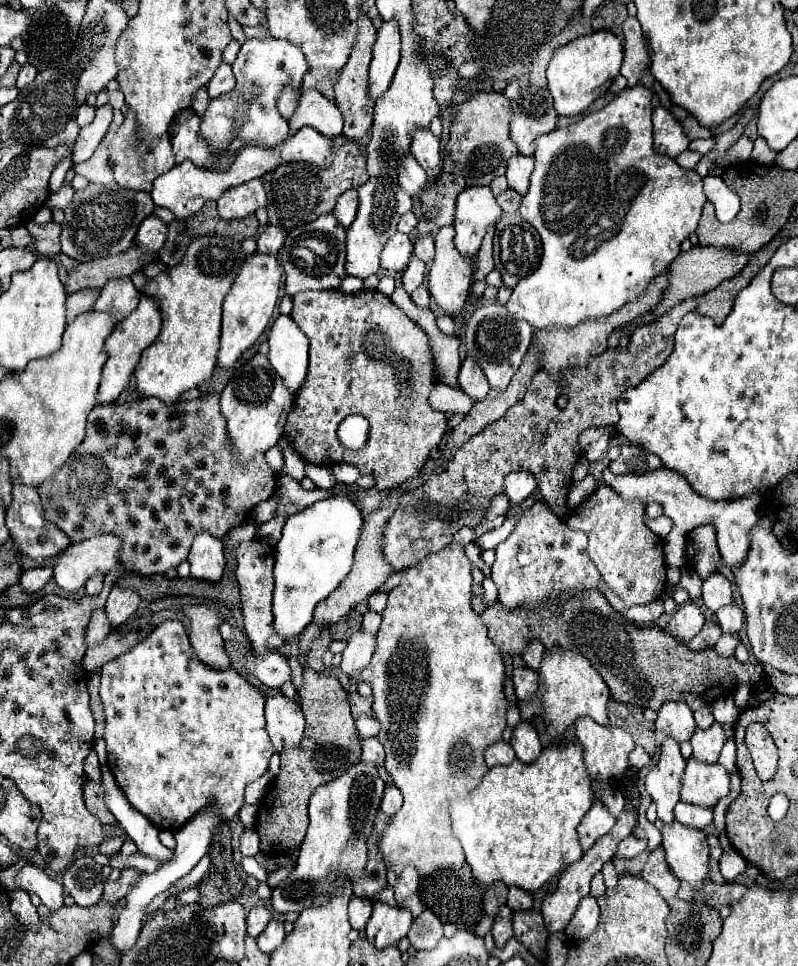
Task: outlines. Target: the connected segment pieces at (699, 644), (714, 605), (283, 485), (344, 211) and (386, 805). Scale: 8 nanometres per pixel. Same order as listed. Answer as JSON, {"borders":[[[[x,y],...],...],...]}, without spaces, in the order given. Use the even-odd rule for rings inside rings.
{"borders":[[[[706,621],[706,623],[704,623],[704,627],[702,627],[702,631],[700,631],[700,633],[690,641],[690,643],[686,643],[686,647],[688,647],[690,651],[704,651],[704,649],[712,649],[712,647],[716,645],[716,641],[720,639],[720,635],[722,635],[720,625]]],[[[716,571],[708,579],[704,579],[704,583],[702,583],[702,601],[710,611],[716,611],[716,609],[732,603],[730,581],[720,571]]],[[[286,475],[279,478],[278,492],[283,498],[287,498],[301,509],[306,508],[316,501],[323,500],[334,495],[329,490],[318,488],[312,491],[304,490],[299,483],[296,483],[296,481]]],[[[350,189],[344,195],[340,195],[332,213],[334,213],[336,221],[340,225],[344,225],[344,229],[348,229],[356,217],[356,211],[358,211],[358,193],[354,189]]],[[[386,787],[380,809],[382,809],[386,815],[394,815],[400,807],[402,807],[402,793],[400,793],[400,789],[398,789],[398,787]]]]}

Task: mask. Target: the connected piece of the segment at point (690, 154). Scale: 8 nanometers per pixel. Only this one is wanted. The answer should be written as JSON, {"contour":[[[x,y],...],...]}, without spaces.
{"contour":[[[686,149],[686,151],[676,159],[676,163],[678,163],[682,169],[694,169],[700,159],[702,159],[700,153],[694,153],[694,151],[688,151],[688,149]]]}

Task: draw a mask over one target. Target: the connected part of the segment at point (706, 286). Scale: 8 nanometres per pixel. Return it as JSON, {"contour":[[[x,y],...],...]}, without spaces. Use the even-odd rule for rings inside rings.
{"contour":[[[692,247],[686,253],[680,253],[672,265],[668,267],[668,287],[664,289],[660,301],[644,315],[644,321],[654,321],[660,315],[664,315],[668,309],[672,309],[674,305],[678,305],[680,301],[688,299],[688,297],[698,297],[702,293],[712,291],[714,287],[718,287],[724,279],[732,279],[736,273],[740,273],[740,269],[748,263],[748,255],[744,253],[732,253],[732,251],[722,251],[716,247]]]}

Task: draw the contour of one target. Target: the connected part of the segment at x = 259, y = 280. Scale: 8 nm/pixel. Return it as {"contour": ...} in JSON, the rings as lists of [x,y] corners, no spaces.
{"contour":[[[250,255],[240,269],[230,293],[224,299],[224,319],[222,319],[222,337],[220,337],[220,351],[218,351],[218,367],[232,369],[236,361],[260,339],[264,329],[270,325],[278,289],[280,289],[280,265],[276,255]]]}

